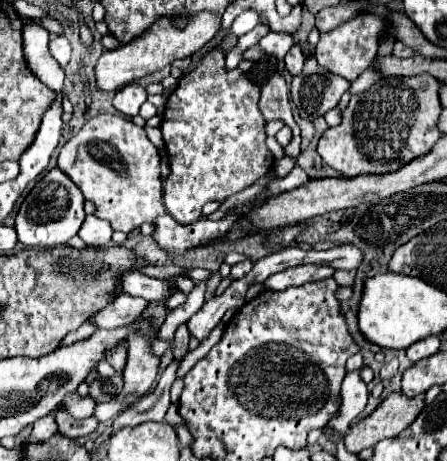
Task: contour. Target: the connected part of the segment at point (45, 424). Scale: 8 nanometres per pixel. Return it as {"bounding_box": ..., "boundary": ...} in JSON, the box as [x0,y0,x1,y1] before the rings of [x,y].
{"bounding_box":[22,413,56,445],"boundary":[[[50,413],[50,415],[38,419],[38,421],[32,425],[32,433],[30,433],[22,443],[24,443],[24,445],[40,443],[40,441],[50,439],[54,433],[56,433],[56,423],[54,423],[54,417],[52,417],[52,413]]]}

